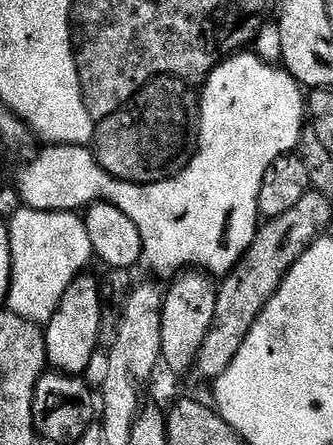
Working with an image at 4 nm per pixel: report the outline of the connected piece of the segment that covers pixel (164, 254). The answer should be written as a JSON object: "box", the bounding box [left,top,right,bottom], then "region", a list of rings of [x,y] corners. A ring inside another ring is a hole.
{"box":[16,51,307,275],"region":[[[242,51],[223,60],[201,86],[194,155],[174,177],[147,185],[117,181],[106,174],[87,146],[50,145],[42,147],[46,149],[40,150],[38,157],[32,158],[19,171],[16,188],[27,209],[78,211],[91,204],[90,177],[98,177],[97,196],[124,211],[124,215],[136,223],[145,264],[150,264],[158,273],[169,275],[191,267],[211,275],[225,275],[238,265],[259,231],[258,196],[260,183],[264,183],[264,171],[268,171],[277,157],[293,154],[297,150],[307,113],[303,86],[295,81],[291,73],[277,64],[262,60],[254,51]]]}

